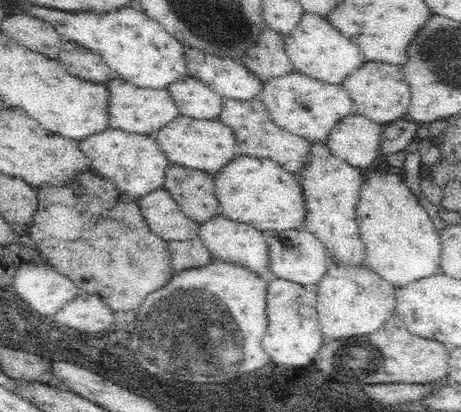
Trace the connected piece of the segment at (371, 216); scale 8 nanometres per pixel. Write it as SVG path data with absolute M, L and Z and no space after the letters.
M363 171L363 187L361 201L357 205L357 224L359 224L361 239L365 244L364 265L371 271L389 281L395 289L403 289L415 281L441 273L441 236L435 229L431 218L419 204L419 200L410 192L407 184L397 175L391 173L371 173Z

